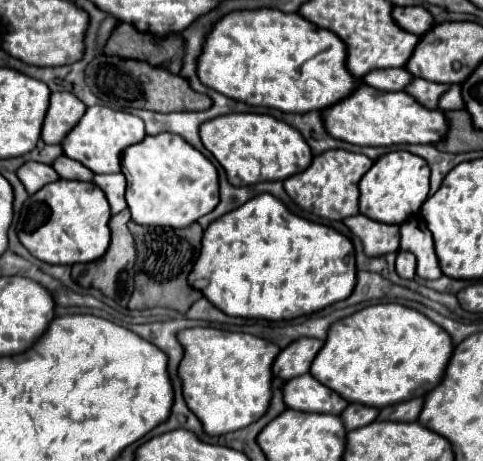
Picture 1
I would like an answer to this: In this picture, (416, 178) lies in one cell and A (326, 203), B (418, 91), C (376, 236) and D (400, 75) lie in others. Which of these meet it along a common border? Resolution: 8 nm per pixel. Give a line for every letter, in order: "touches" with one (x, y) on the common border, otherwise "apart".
A: touches (358, 186)
B: apart
C: touches (378, 220)
D: apart

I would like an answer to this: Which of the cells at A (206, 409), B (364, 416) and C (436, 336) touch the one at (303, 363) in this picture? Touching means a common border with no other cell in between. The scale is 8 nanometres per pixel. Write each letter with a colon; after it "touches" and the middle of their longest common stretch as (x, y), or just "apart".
A: touches (274, 361)
B: apart
C: touches (316, 356)

